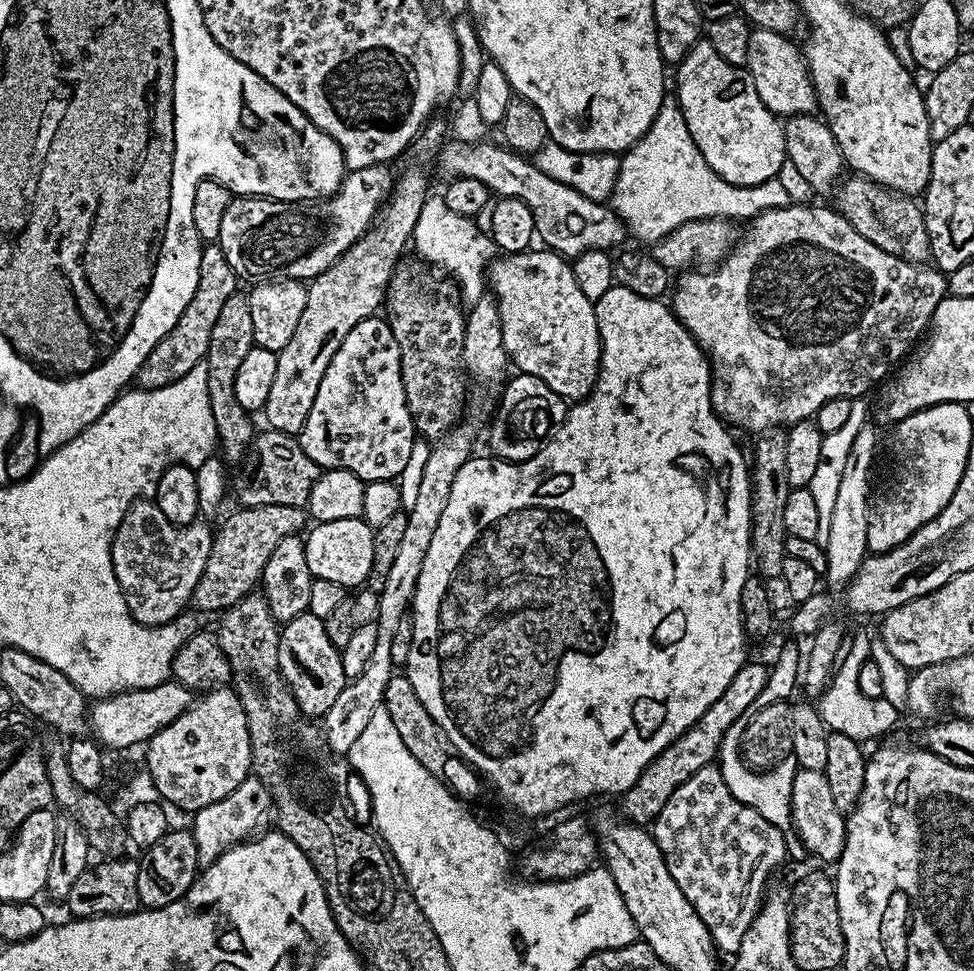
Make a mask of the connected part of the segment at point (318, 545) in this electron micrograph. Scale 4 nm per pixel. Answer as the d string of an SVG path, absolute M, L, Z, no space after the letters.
M358 516L342 518L338 522L313 523L303 537L306 566L310 566L312 577L327 578L330 582L338 582L346 590L363 585L372 569L372 559L374 558L373 531L373 525L368 524Z

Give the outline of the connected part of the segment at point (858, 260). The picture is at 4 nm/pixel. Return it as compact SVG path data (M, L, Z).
M808 202L791 203L785 208L768 208L759 216L751 217L747 225L748 233L745 236L743 233L737 239L732 251L719 264L711 270L681 271L677 275L680 276L677 280L675 277L674 287L670 292L672 311L710 361L712 407L716 409L716 415L725 421L733 420L744 428L753 428L753 433L756 434L765 432L768 428L784 428L797 424L799 420L813 419L822 402L830 402L830 398L864 398L860 396L866 395L876 383L877 387L889 375L890 369L899 365L913 351L917 341L927 333L934 310L943 302L948 292L948 281L945 273L939 268L927 263L911 264L910 261L898 258L894 254L886 254L886 250L878 250L874 242L862 238L862 234L858 234L858 230L854 230L851 222L839 211L811 208L810 205Z

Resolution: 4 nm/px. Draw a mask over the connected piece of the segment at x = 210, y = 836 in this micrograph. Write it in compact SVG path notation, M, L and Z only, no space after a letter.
M249 776L239 784L238 789L232 791L226 798L193 813L190 831L194 834L200 866L208 867L228 848L261 833L267 827L265 825L267 820L269 823L272 805L271 792L268 791L263 780L258 776Z

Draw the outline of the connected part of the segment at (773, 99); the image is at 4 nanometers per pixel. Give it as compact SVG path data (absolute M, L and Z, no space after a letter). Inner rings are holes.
M756 28L748 41L746 70L758 90L758 98L774 115L781 118L807 116L817 111L816 90L808 73L808 62L803 51L791 44L787 35Z

